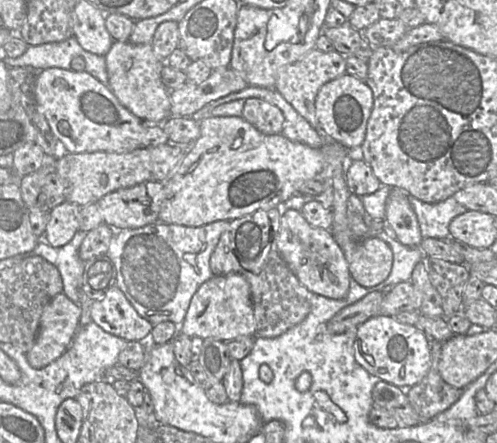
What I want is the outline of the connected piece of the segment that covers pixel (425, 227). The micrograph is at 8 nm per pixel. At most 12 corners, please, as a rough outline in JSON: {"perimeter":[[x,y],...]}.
{"perimeter":[[409,196],[422,238],[447,239],[467,211],[452,197],[425,203]]}

